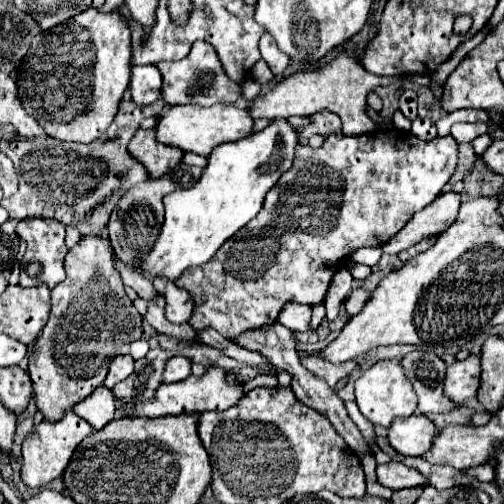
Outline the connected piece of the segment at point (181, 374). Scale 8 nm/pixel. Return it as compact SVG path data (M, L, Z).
M175 356L167 362L163 372L163 382L179 382L191 374L191 360L185 356Z

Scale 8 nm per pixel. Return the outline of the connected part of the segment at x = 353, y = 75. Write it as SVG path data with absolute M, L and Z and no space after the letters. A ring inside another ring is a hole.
M343 50L337 54L337 58L323 68L317 68L313 72L303 70L285 76L275 84L273 90L259 94L251 100L249 116L251 118L289 118L289 116L311 116L317 112L335 112L343 120L343 132L347 136L359 136L375 130L375 122L365 112L365 96L375 90L377 86L401 86L403 77L379 77L369 74L359 62L355 50Z

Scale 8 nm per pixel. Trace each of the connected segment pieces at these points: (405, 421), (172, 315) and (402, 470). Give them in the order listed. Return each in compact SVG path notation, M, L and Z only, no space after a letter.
M413 414L409 418L395 418L389 426L389 444L405 456L421 456L433 444L435 426L423 414Z
M167 284L165 300L167 300L167 306L165 306L167 320L173 324L185 324L189 320L189 314L193 312L191 296L185 290L177 288L175 284Z
M387 462L377 466L377 478L383 486L391 490L403 490L403 488L415 488L415 486L427 486L427 478L411 466L405 466L401 462Z

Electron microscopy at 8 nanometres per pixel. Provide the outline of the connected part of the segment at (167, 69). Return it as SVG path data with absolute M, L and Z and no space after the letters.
M197 40L197 42L193 44L193 48L191 48L191 52L189 52L187 58L177 60L177 62L165 62L165 64L161 64L161 74L163 74L161 96L163 96L165 102L171 104L171 106L177 106L177 104L201 104L201 106L211 106L211 104L217 104L217 102L221 102L221 104L235 104L235 102L239 100L239 96L241 96L241 84L239 84L239 82L233 82L233 80L225 74L225 70L223 70L221 62L219 62L219 58L217 58L213 46L207 44L207 42L201 42L201 40Z

